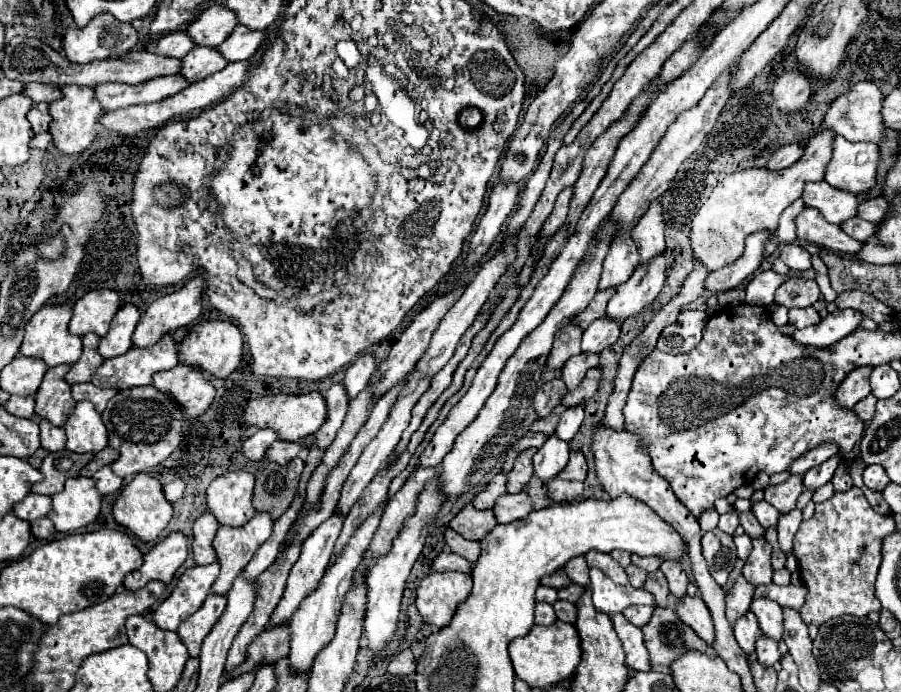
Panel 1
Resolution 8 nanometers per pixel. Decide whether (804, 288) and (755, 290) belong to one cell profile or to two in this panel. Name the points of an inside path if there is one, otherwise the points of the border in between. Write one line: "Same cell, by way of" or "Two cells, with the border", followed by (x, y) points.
Two cells, with the border (775, 302), (774, 299), (776, 289), (778, 289), (778, 287), (784, 281), (787, 281), (790, 277), (802, 276), (806, 279), (815, 279)

